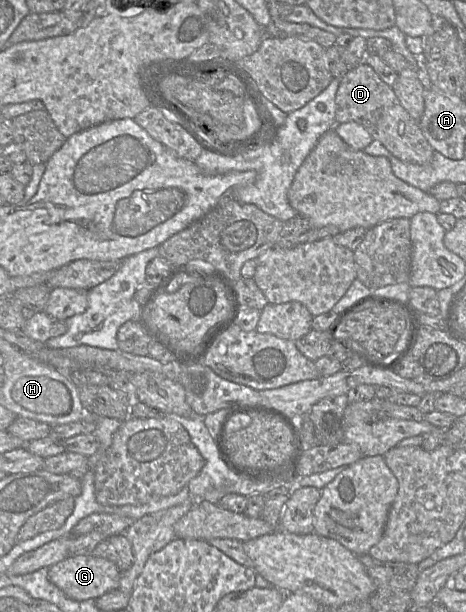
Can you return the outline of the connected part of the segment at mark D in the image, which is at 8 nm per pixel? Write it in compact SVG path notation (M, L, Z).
M362 62L350 69L342 78L336 93L336 121L337 124L357 122L364 126L374 140L381 142L396 158L406 163L427 164L435 150L427 141L419 126L401 105L393 88L387 85L368 64Z

